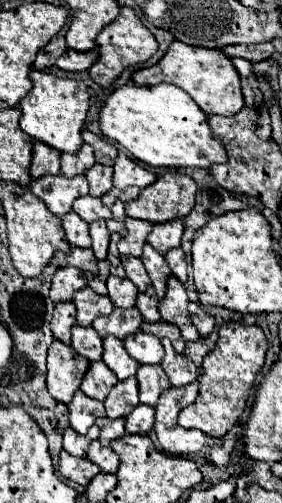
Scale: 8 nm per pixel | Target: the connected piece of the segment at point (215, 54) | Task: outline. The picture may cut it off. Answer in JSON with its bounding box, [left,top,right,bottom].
[132,41,244,115]

